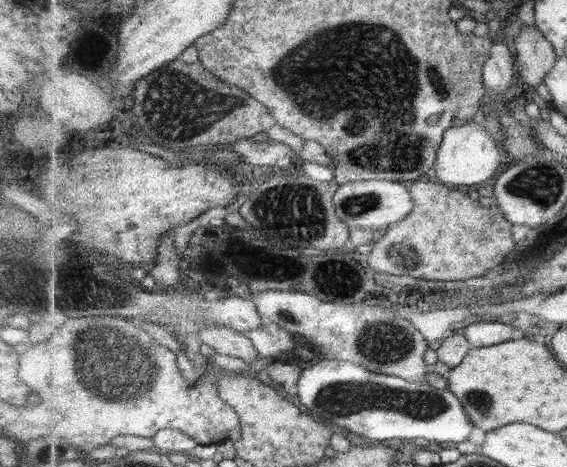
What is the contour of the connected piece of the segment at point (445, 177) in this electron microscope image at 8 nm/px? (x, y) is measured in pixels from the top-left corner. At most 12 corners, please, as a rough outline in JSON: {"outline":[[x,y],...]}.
{"outline":[[476,116],[445,132],[435,169],[473,189],[497,173],[501,147]]}

